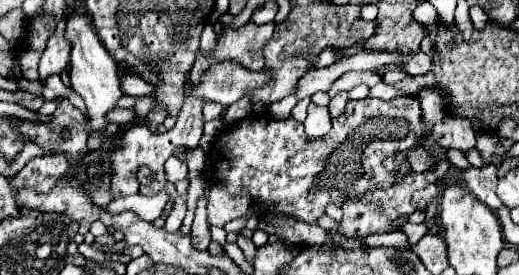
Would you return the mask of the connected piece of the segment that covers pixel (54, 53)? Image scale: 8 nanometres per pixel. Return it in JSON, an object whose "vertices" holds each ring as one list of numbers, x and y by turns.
{"vertices":[[60,20,46,44,46,50,40,58,40,82,46,82,46,78,52,74,60,74,68,66,70,44,64,40,64,28,66,28,66,22]]}

